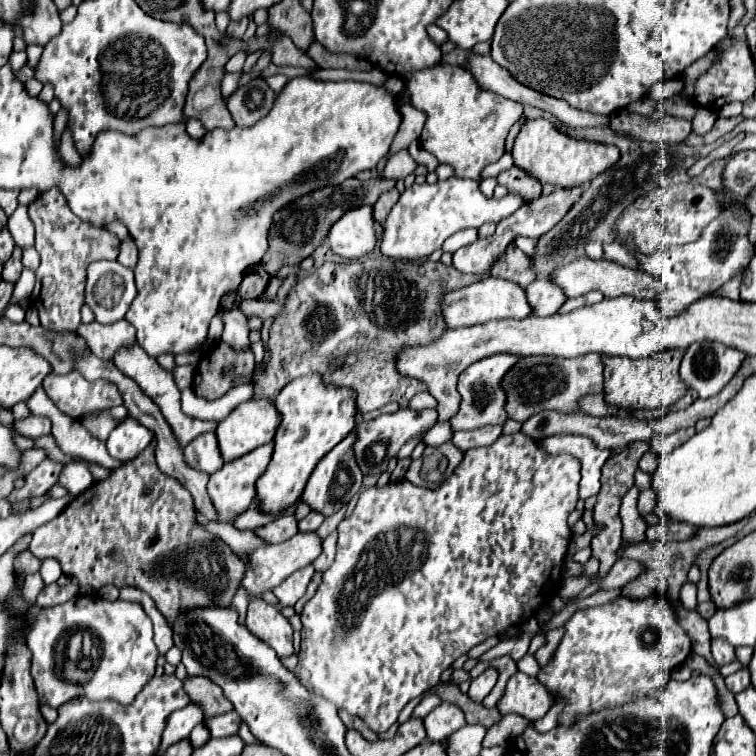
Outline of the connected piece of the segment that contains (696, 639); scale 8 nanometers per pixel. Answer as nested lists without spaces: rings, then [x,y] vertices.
[[[682,605],[676,607],[676,613],[680,617],[680,623],[684,625],[684,631],[692,641],[692,651],[696,655],[702,655],[708,661],[708,665],[716,669],[716,663],[712,661],[712,655],[710,655],[710,633],[708,633],[706,619],[702,619],[698,611],[686,611]]]

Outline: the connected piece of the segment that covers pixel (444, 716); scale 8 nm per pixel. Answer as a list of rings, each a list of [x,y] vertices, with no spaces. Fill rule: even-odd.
[[[442,701],[436,709],[430,711],[430,715],[424,719],[424,729],[426,729],[426,737],[430,741],[444,741],[448,739],[452,733],[456,733],[458,729],[462,729],[466,725],[464,713],[448,703]]]

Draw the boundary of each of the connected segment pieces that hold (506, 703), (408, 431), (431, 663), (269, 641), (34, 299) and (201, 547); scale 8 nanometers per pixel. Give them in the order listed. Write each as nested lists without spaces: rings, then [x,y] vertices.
[[[518,671],[508,679],[504,695],[496,707],[500,715],[516,713],[528,721],[538,721],[552,707],[552,697],[548,697],[544,685],[540,685],[534,677]]]
[[[398,409],[390,415],[380,415],[374,421],[362,421],[356,427],[356,443],[354,443],[354,455],[356,463],[360,465],[364,475],[380,475],[386,471],[388,461],[400,451],[400,447],[414,435],[428,431],[436,423],[438,413],[436,411],[412,411],[412,409]]]
[[[514,433],[500,435],[498,441],[488,447],[466,451],[462,463],[438,489],[416,487],[406,479],[398,483],[388,483],[384,487],[366,489],[360,495],[354,513],[338,525],[336,559],[332,567],[322,575],[322,583],[316,595],[304,605],[304,611],[300,615],[302,645],[298,653],[300,661],[294,669],[300,683],[310,693],[332,701],[338,709],[346,709],[352,717],[360,717],[374,733],[384,733],[390,725],[396,723],[404,705],[410,699],[420,697],[422,693],[438,685],[442,671],[448,669],[460,655],[466,655],[472,647],[480,645],[488,637],[500,635],[508,627],[528,621],[540,607],[544,607],[558,593],[566,551],[572,539],[572,531],[566,519],[576,509],[578,483],[580,465],[576,465],[572,457],[544,453],[544,449],[540,449],[530,437],[526,437],[524,433]]]
[[[250,599],[248,613],[246,613],[246,627],[262,639],[266,645],[270,645],[278,657],[290,657],[294,653],[292,649],[292,627],[282,613],[262,601],[262,599]]]
[[[56,187],[40,193],[38,199],[28,207],[28,213],[36,225],[34,247],[40,253],[40,265],[34,271],[36,289],[28,301],[38,311],[40,325],[44,329],[56,333],[74,331],[80,325],[80,307],[86,285],[86,269],[90,263],[90,251],[94,249],[94,261],[114,261],[118,257],[120,239],[104,227],[94,227],[92,223],[80,221],[68,209],[68,201]]]
[[[152,441],[134,461],[114,469],[110,479],[94,483],[82,495],[74,497],[74,501],[56,519],[40,525],[34,531],[30,551],[38,559],[56,559],[62,573],[74,577],[82,587],[98,591],[104,585],[132,585],[146,591],[172,625],[176,615],[184,609],[208,605],[228,607],[240,587],[246,567],[228,545],[214,539],[214,535],[194,523],[196,509],[192,505],[192,497],[178,481],[164,477],[156,469],[154,443],[156,441]]]

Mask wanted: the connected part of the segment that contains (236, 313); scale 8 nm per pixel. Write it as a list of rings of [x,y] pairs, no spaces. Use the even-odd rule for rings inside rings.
[[[236,307],[230,309],[222,315],[224,321],[224,331],[222,331],[222,341],[228,345],[236,345],[236,349],[244,349],[250,347],[250,339],[248,339],[248,327],[246,327],[246,315]]]

